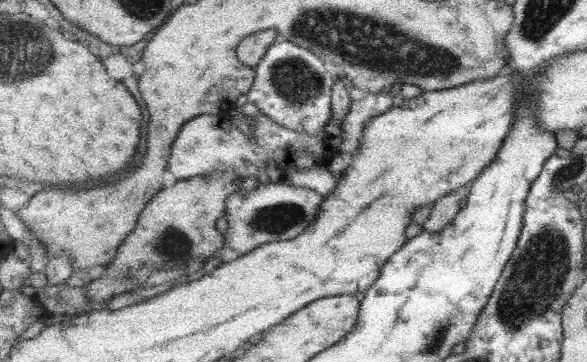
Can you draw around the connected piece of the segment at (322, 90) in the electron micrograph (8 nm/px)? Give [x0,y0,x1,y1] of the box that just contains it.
[247,39,336,135]

